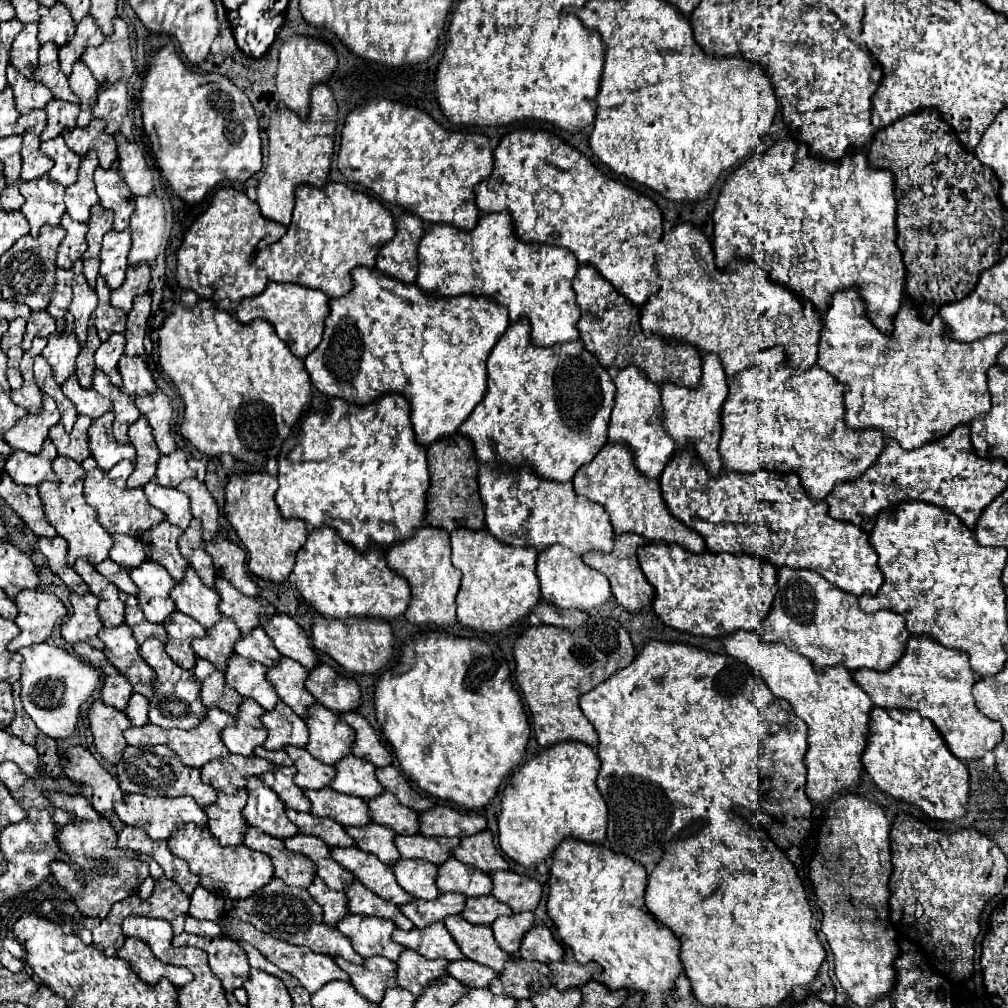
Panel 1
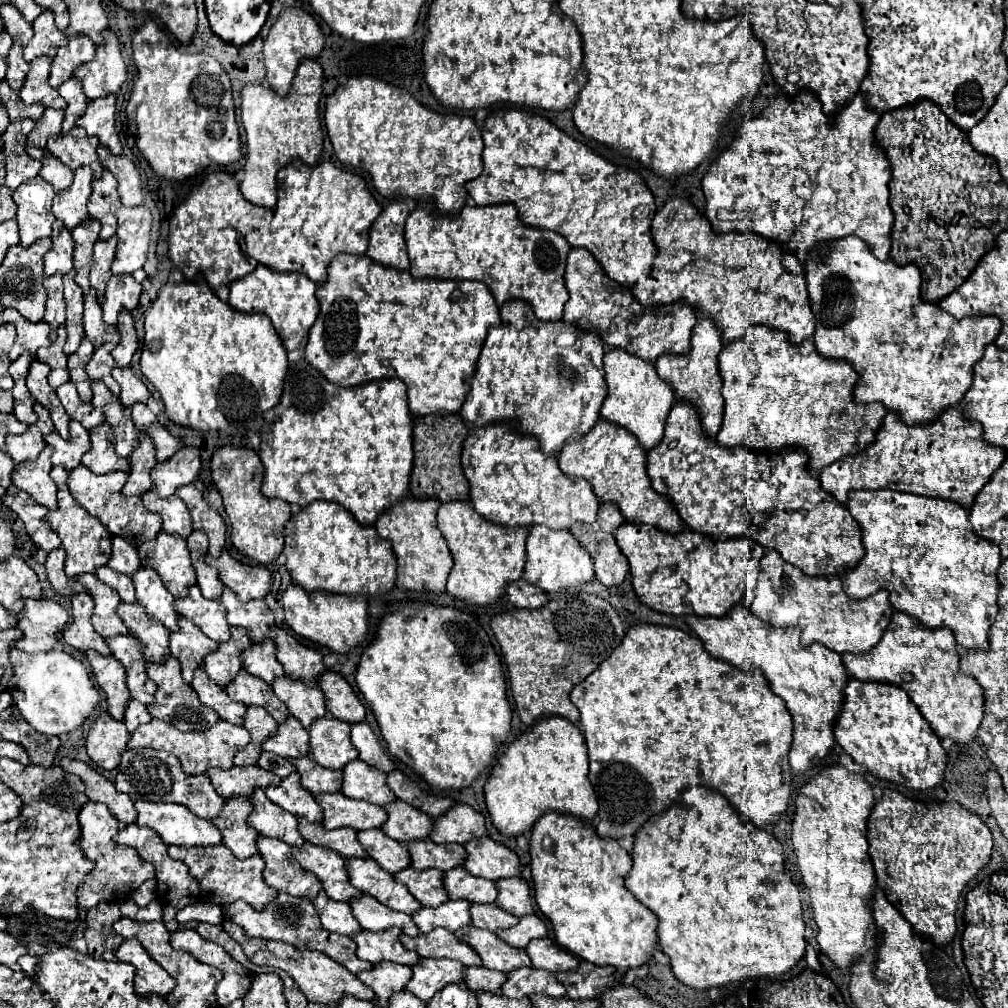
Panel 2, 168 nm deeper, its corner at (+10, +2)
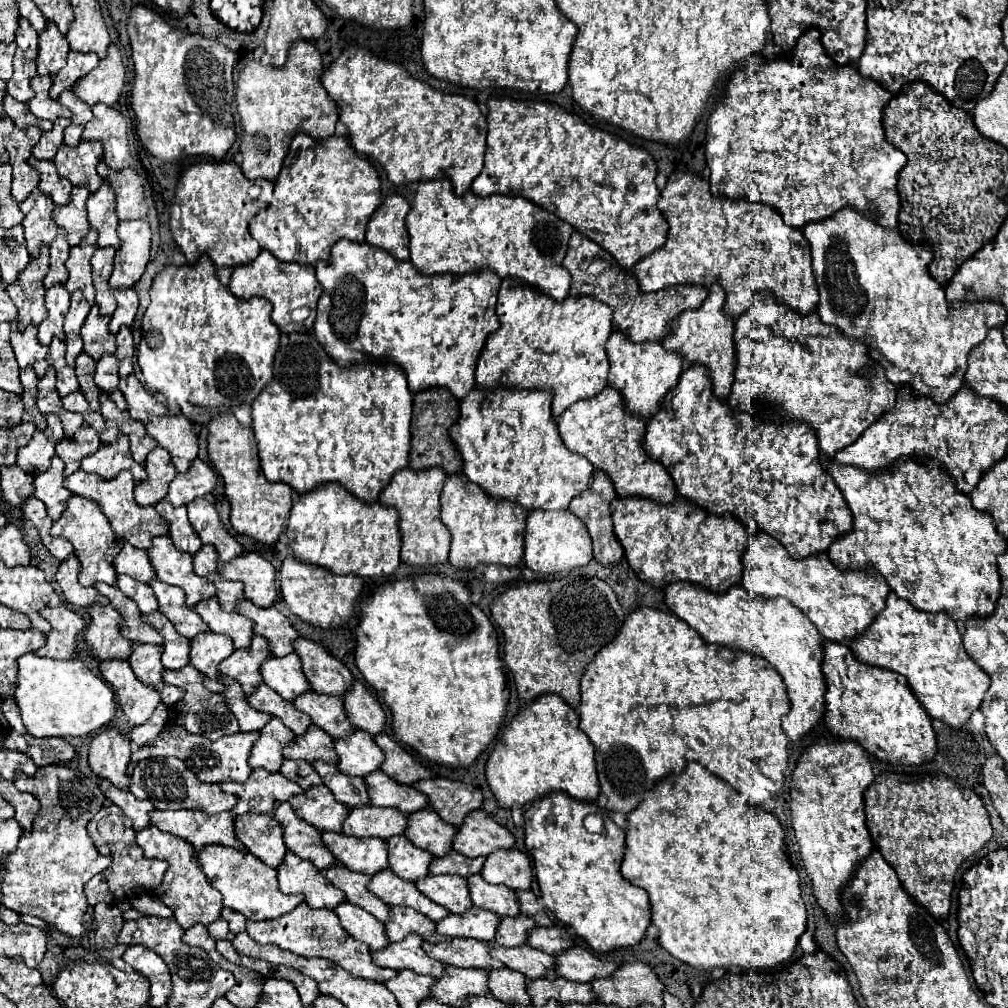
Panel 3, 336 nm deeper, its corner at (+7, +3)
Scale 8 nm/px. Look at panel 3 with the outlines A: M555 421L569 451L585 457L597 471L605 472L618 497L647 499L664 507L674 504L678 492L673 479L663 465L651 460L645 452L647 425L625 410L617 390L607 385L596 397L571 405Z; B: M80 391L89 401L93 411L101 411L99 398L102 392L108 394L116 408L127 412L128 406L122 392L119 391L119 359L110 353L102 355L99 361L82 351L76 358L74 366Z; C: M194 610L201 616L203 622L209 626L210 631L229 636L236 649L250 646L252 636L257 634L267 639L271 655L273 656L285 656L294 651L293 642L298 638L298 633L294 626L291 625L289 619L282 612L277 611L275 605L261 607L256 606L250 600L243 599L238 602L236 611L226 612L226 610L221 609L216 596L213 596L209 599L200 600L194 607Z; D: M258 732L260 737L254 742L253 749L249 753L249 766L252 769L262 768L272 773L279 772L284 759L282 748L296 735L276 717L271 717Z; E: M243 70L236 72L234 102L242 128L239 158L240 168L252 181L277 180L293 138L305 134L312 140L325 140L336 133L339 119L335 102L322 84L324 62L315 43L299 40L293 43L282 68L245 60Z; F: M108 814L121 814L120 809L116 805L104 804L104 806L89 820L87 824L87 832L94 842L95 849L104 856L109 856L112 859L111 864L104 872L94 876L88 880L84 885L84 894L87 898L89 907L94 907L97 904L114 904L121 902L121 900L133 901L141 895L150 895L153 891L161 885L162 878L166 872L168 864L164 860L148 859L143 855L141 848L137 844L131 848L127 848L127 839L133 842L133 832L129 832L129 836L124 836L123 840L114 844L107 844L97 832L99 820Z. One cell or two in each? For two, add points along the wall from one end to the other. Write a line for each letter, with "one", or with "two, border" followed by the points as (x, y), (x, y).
A: one
B: two, border (96, 361), (93, 382), (102, 391)
C: two, border (236, 611), (250, 621), (254, 633)
D: one
E: one
F: one

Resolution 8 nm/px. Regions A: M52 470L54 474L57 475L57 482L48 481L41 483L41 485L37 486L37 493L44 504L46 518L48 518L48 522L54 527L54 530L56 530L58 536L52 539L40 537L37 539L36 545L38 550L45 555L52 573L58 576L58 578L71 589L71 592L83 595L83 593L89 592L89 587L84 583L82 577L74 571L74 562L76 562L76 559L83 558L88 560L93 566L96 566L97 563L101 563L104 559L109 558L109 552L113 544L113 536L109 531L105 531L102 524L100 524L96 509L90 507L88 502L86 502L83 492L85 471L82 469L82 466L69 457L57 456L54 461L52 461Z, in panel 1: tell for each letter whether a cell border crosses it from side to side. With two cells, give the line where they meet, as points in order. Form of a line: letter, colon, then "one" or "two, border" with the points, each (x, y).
A: two, border (58, 536), (61, 536), (66, 541), (66, 561), (72, 566)

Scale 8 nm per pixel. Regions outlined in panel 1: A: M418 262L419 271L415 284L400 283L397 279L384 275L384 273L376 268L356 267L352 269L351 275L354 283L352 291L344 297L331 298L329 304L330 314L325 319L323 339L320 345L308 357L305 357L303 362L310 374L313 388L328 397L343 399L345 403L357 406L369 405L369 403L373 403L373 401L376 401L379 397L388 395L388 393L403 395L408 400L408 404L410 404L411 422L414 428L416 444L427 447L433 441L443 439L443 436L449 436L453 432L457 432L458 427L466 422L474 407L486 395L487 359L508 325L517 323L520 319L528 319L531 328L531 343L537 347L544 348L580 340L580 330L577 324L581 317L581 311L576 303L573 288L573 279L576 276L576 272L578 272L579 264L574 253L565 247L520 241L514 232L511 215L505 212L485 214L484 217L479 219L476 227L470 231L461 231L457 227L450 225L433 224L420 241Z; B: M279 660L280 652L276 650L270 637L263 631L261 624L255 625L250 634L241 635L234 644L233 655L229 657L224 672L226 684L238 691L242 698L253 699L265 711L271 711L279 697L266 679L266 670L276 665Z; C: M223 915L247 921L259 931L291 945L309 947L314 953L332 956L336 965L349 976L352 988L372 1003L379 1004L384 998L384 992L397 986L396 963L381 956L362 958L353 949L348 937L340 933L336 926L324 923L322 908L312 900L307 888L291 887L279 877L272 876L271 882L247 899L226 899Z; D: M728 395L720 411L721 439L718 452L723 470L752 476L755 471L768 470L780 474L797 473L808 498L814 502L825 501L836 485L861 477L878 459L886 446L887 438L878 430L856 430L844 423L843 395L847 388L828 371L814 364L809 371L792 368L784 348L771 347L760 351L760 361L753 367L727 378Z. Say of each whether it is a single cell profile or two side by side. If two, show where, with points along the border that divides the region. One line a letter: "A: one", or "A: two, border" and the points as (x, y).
A: two, border (415, 284), (429, 296), (457, 296), (466, 293), (483, 296), (502, 305), (511, 323)
B: two, border (233, 654), (239, 654), (251, 660), (256, 660), (267, 667)
C: two, border (332, 956), (337, 954), (355, 963), (361, 963), (364, 958)
D: one

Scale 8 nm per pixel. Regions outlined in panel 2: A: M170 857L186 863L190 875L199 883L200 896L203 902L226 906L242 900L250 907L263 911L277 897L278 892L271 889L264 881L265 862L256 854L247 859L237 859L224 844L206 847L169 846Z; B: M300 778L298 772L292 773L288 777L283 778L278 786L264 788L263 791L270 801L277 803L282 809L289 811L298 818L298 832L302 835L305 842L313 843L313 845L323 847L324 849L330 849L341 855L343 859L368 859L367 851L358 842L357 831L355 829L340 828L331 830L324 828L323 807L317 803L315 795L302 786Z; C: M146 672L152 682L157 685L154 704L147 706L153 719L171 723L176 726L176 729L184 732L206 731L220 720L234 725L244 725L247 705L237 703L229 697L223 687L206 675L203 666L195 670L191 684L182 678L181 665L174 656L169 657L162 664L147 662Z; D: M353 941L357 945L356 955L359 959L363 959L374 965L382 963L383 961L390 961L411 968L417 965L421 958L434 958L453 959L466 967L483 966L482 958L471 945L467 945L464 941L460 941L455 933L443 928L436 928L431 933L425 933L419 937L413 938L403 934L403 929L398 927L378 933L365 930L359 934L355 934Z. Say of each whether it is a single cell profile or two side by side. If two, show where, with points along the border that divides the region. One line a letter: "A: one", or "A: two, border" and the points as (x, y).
A: one
B: two, border (297, 817), (300, 816), (311, 822), (322, 824)
C: two, border (191, 684), (191, 688), (197, 694), (197, 697), (221, 719)
D: two, border (403, 934), (399, 938), (403, 946), (411, 951), (414, 950), (421, 957)

